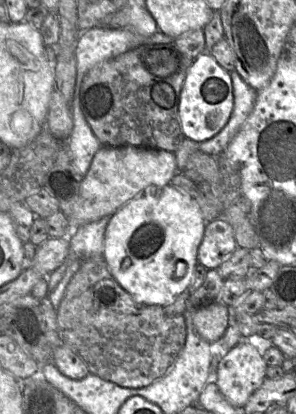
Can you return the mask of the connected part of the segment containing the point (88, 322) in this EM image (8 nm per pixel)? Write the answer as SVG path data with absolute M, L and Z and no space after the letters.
M103 257L81 262L57 308L58 334L85 362L89 373L125 388L143 388L164 377L181 354L187 336L184 315L168 316L164 307L138 302L113 278Z

